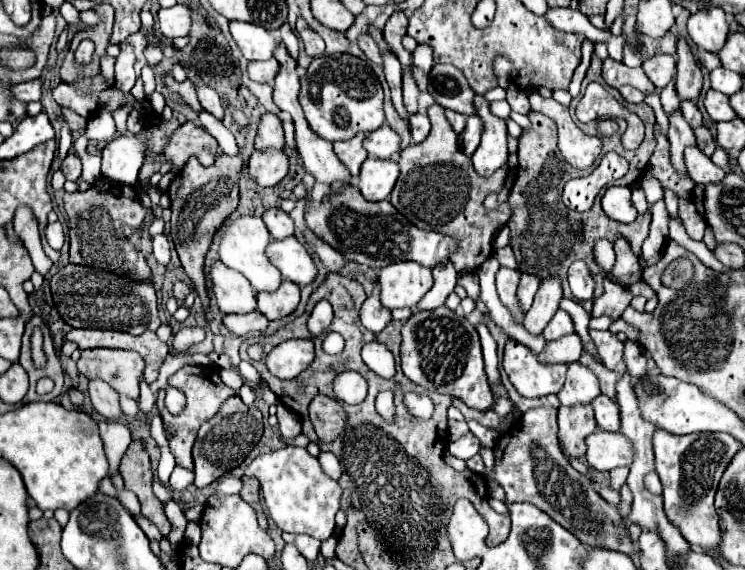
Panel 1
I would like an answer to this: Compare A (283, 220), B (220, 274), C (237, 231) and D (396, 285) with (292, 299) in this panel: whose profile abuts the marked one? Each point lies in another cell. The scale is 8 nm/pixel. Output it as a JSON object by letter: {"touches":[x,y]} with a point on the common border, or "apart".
{"A":"apart","B":{"touches":[256,300]},"C":{"touches":[270,291]},"D":"apart"}

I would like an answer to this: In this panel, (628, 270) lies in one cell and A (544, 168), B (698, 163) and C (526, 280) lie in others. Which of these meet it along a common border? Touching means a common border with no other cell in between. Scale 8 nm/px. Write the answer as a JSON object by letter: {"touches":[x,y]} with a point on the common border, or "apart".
{"A":{"touches":[629,246]},"B":"apart","C":"apart"}

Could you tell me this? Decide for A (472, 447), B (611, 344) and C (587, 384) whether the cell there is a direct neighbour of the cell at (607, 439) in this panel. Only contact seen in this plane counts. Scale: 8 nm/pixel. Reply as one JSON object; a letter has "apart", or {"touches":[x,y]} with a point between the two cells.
{"A":"apart","B":"apart","C":"apart"}

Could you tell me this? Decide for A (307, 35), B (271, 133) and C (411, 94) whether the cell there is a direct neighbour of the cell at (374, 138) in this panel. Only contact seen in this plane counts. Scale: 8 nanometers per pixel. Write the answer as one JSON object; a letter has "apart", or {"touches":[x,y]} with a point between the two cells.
{"A":"apart","B":"apart","C":"apart"}

